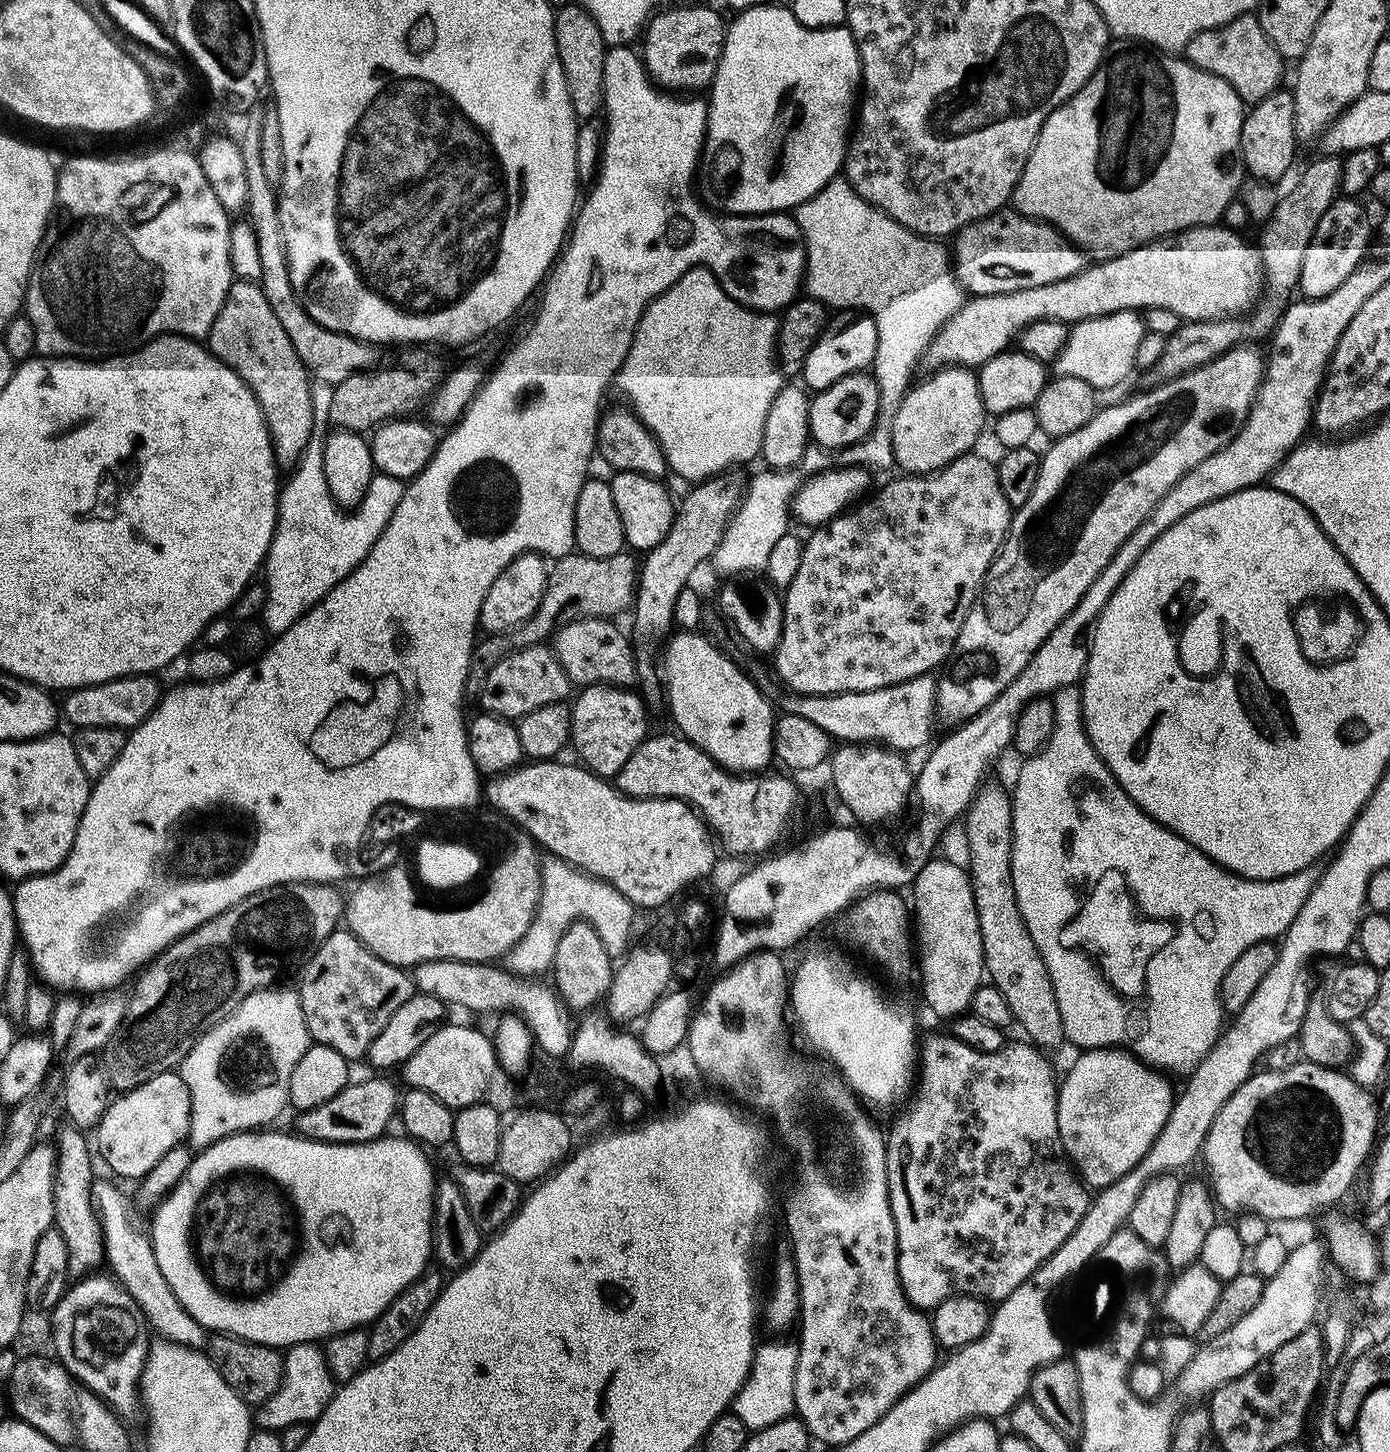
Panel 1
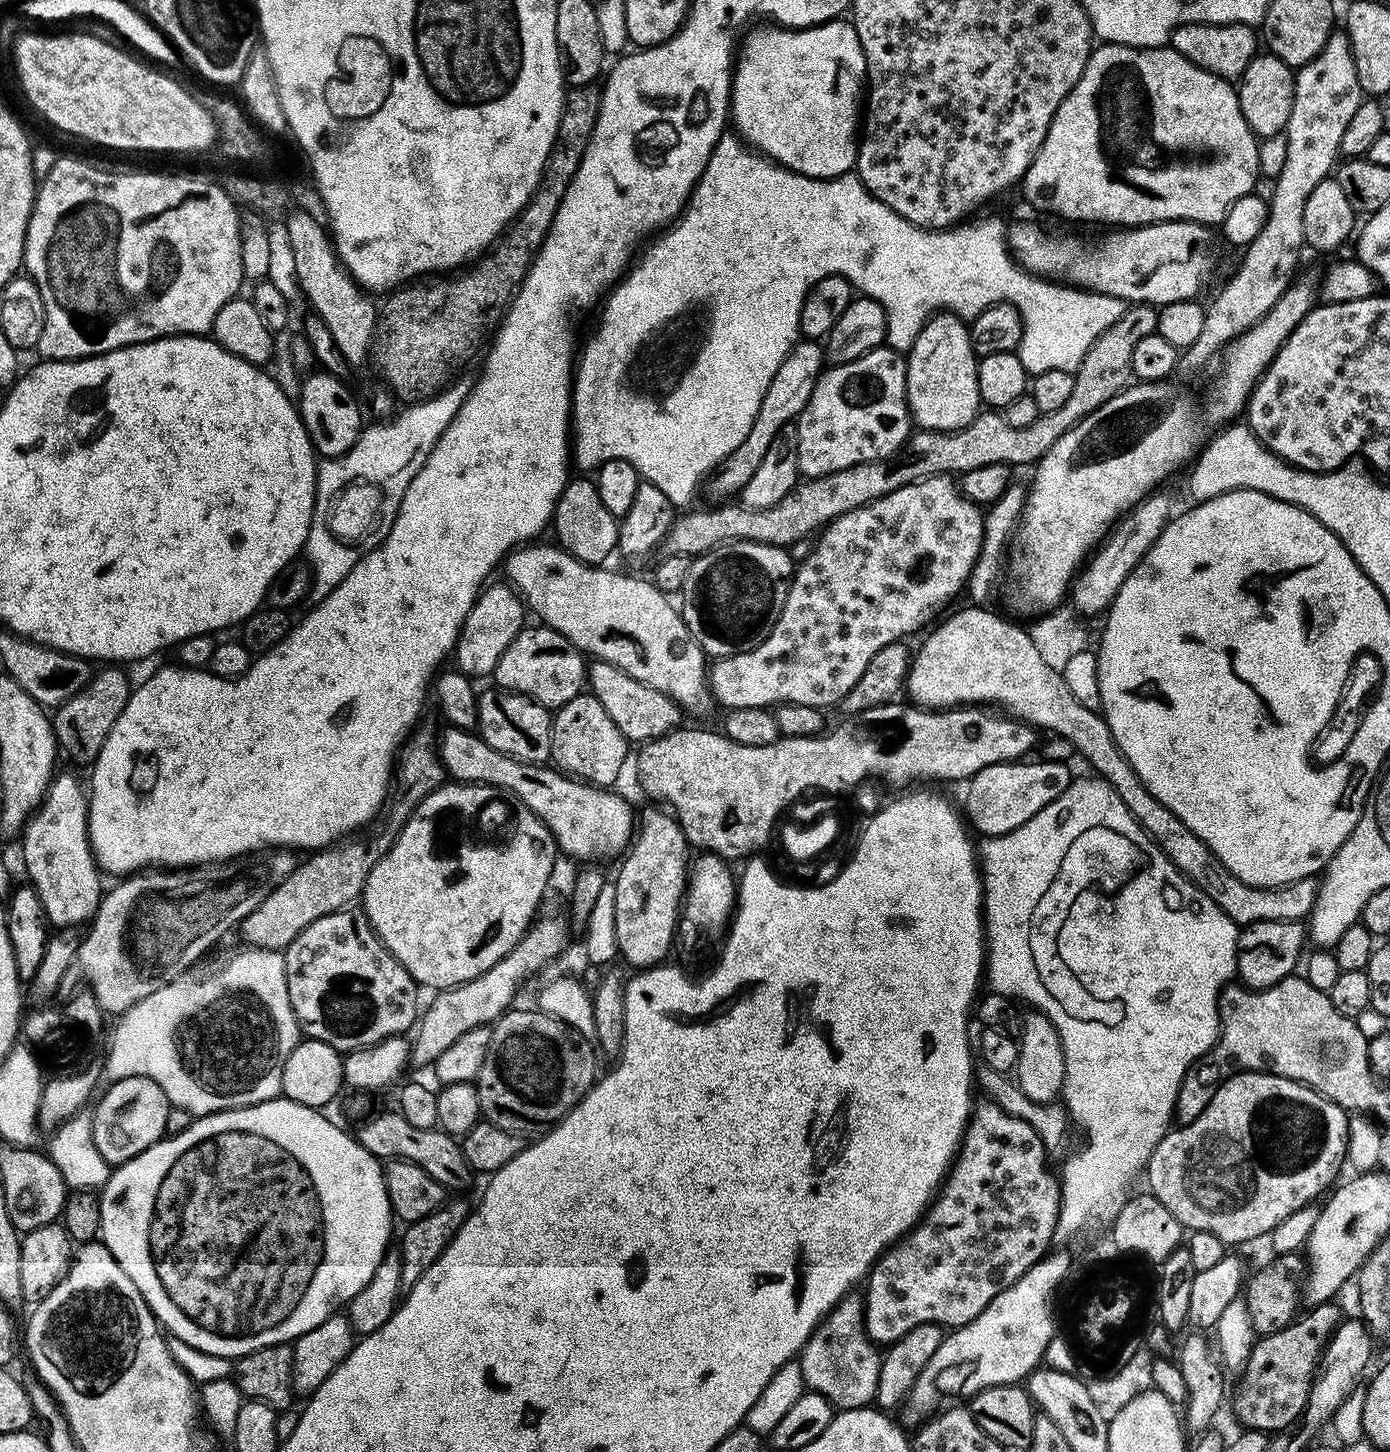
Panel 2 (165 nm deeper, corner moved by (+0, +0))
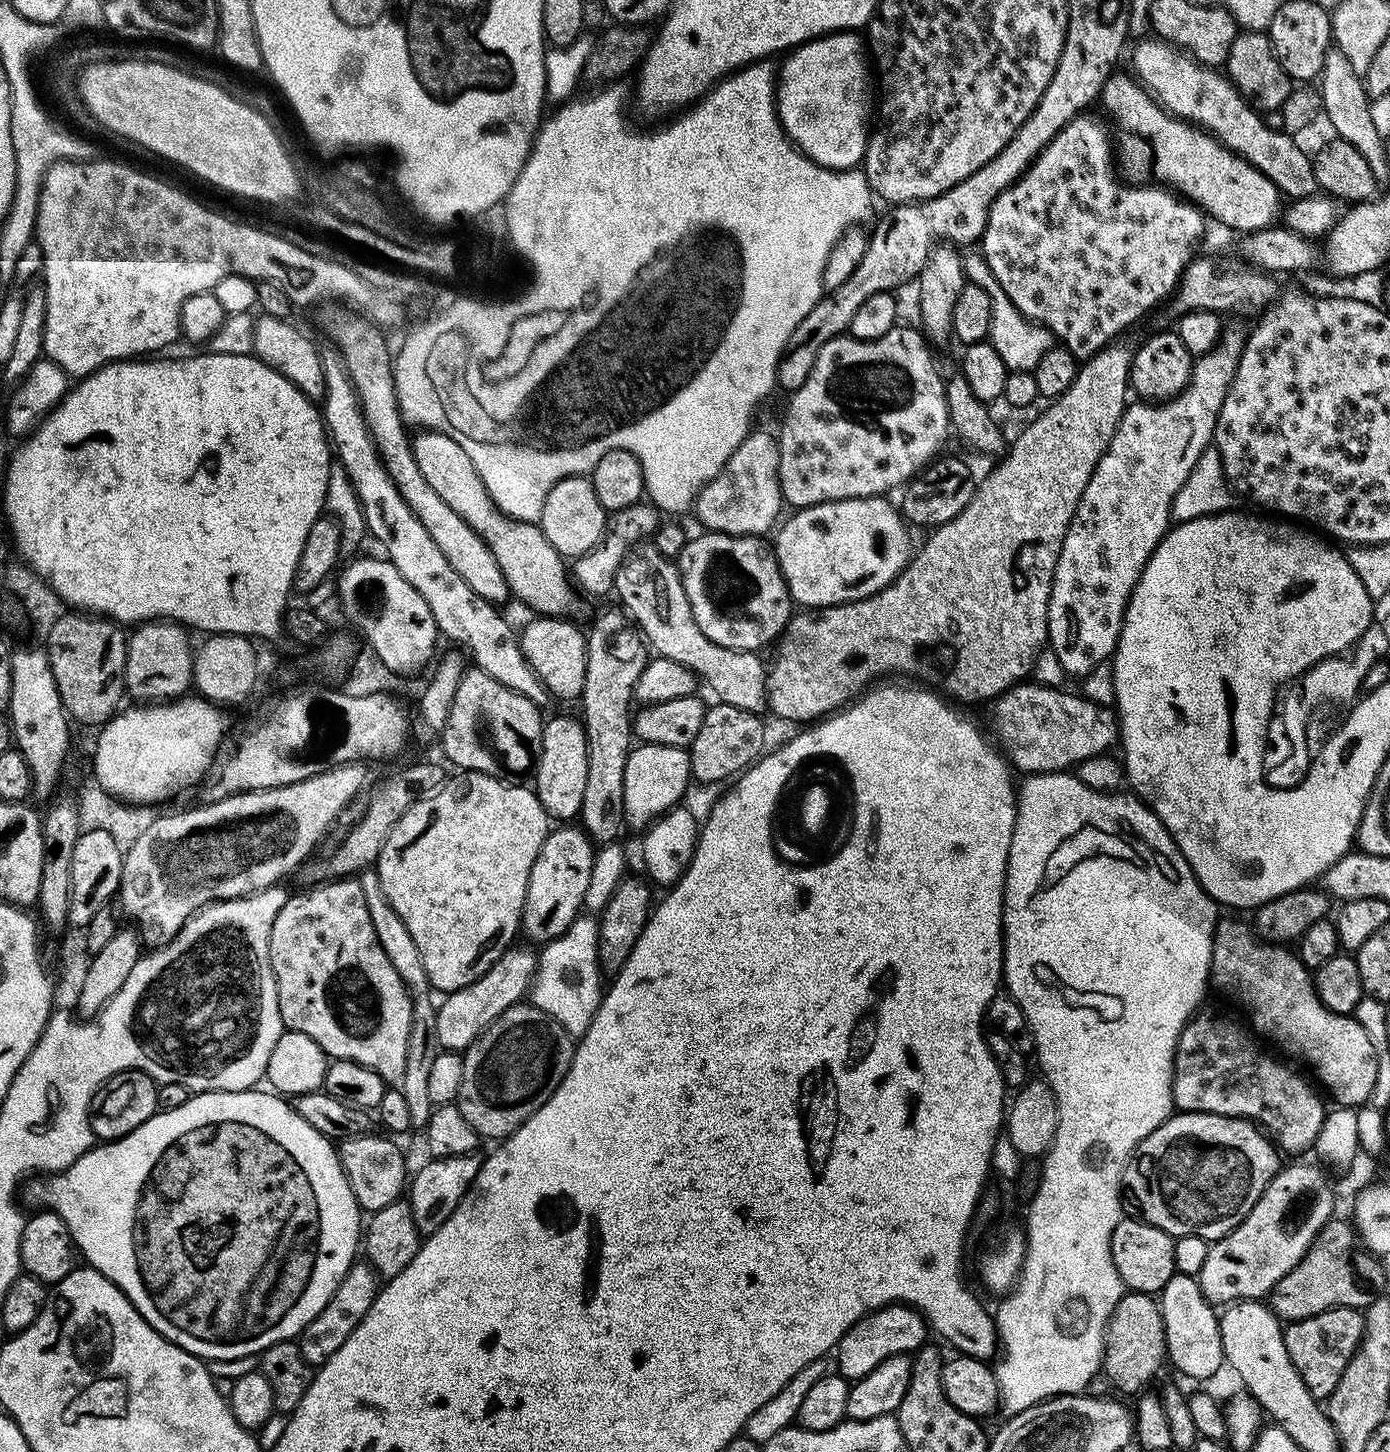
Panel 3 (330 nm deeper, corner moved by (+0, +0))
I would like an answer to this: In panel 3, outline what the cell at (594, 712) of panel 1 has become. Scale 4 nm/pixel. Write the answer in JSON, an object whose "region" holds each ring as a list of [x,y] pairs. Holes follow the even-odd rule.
{"region":[[[568,716],[545,719],[542,734],[542,754],[534,773],[534,791],[549,817],[556,822],[568,822],[579,817],[582,793],[586,791],[586,770],[588,769],[588,739],[583,723]]]}

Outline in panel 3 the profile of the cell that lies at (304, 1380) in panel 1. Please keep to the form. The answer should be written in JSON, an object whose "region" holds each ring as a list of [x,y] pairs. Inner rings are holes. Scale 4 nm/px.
{"region":[[[367,1262],[353,1263],[348,1273],[338,1282],[330,1302],[322,1306],[322,1310],[301,1330],[298,1343],[302,1350],[302,1358],[313,1366],[325,1364],[331,1356],[338,1354],[342,1342],[354,1334],[354,1330],[366,1318],[366,1314],[372,1305],[372,1299],[382,1287],[381,1277],[377,1276],[376,1269]]]}

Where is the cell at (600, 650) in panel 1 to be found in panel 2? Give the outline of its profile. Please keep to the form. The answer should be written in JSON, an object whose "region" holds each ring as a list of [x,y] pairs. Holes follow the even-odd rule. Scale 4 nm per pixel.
{"region":[[[593,659],[587,665],[586,684],[591,695],[596,696],[598,702],[602,702],[602,710],[610,714],[614,726],[622,730],[622,734],[629,742],[654,740],[681,727],[682,709],[679,704],[676,704],[666,693],[660,693],[644,685],[608,661]]]}

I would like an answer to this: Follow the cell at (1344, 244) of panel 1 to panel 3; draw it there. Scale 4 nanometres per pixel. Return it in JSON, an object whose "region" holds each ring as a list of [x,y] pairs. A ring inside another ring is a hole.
{"region":[[[1151,38],[1152,40],[1140,40],[1136,45],[1131,45],[1130,56],[1132,52],[1131,71],[1142,81],[1145,88],[1156,97],[1157,101],[1163,107],[1167,108],[1173,116],[1187,120],[1188,123],[1197,125],[1204,129],[1205,132],[1212,133],[1221,144],[1230,149],[1232,152],[1244,157],[1257,168],[1285,197],[1292,200],[1304,200],[1307,196],[1315,196],[1318,192],[1318,185],[1313,168],[1313,157],[1304,153],[1298,145],[1295,144],[1293,137],[1289,133],[1271,129],[1267,125],[1265,117],[1257,109],[1253,108],[1241,92],[1232,85],[1223,71],[1215,68],[1208,68],[1199,59],[1195,60],[1195,55],[1189,54],[1175,48],[1173,44],[1168,44],[1162,38]]]}

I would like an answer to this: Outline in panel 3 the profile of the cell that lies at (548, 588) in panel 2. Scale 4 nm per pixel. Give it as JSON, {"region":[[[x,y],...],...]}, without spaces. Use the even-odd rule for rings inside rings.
{"region":[[[420,430],[411,437],[414,458],[426,482],[438,492],[443,502],[467,522],[490,546],[506,578],[509,593],[515,596],[537,615],[546,618],[572,616],[576,610],[577,591],[570,581],[567,563],[560,552],[550,546],[539,523],[514,520],[500,511],[490,498],[470,454],[444,432]]]}

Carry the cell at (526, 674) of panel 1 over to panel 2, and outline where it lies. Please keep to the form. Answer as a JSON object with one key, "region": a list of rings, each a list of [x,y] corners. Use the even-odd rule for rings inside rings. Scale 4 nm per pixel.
{"region":[[[524,626],[498,658],[494,679],[506,692],[517,692],[537,700],[549,710],[560,708],[570,698],[581,695],[586,684],[586,656],[560,632],[547,626]]]}

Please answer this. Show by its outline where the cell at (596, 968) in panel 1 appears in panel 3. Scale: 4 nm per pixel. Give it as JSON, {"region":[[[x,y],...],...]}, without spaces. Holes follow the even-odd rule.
{"region":[[[620,610],[602,613],[593,622],[592,629],[587,629],[586,639],[586,682],[579,699],[584,700],[582,723],[588,739],[588,769],[578,820],[591,836],[593,845],[603,846],[617,843],[621,839],[619,836],[626,832],[626,758],[634,747],[634,720],[630,713],[636,683],[650,659],[650,648]]]}

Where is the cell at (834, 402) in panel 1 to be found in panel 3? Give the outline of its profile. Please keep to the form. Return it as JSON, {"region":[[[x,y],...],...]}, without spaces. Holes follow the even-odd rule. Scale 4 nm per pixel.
{"region":[[[897,326],[891,328],[882,338],[877,340],[855,340],[851,334],[845,334],[826,342],[818,354],[818,362],[814,362],[814,370],[810,370],[810,378],[802,382],[802,386],[791,393],[788,409],[784,412],[784,421],[780,424],[778,431],[778,443],[780,446],[780,494],[785,501],[793,505],[793,509],[809,508],[815,504],[826,504],[834,500],[851,500],[859,502],[863,496],[880,498],[891,488],[899,489],[907,485],[921,470],[928,467],[941,455],[940,447],[944,439],[950,436],[950,423],[948,417],[947,394],[945,392],[945,381],[942,372],[936,369],[932,361],[932,352],[929,341],[915,327]]]}

